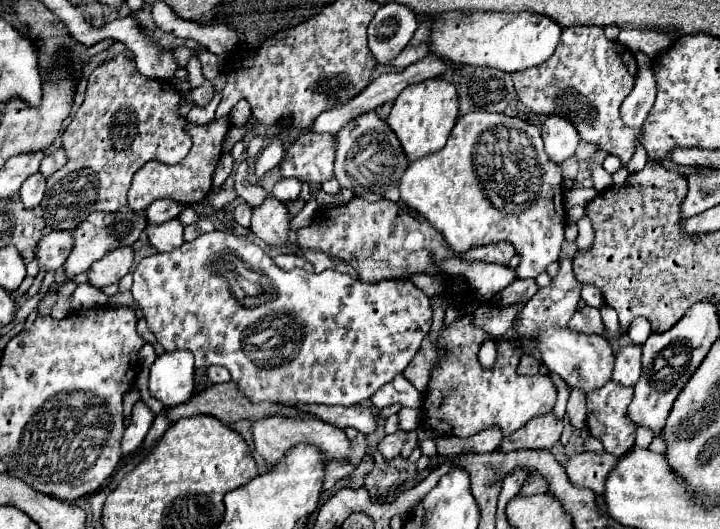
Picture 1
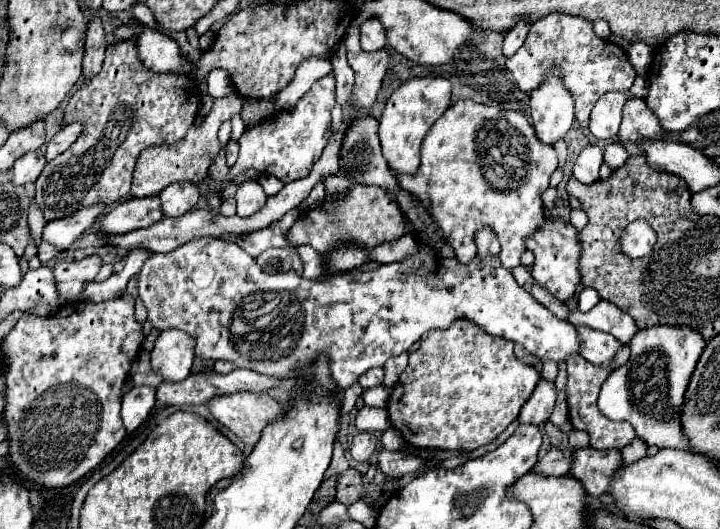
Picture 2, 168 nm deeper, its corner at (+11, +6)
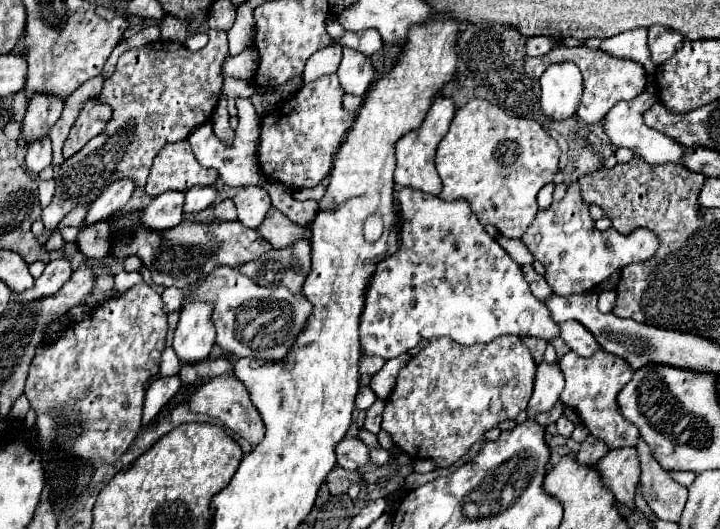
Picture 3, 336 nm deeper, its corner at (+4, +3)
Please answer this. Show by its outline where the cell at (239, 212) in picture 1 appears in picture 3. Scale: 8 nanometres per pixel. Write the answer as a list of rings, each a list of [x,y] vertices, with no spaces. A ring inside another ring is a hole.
[[[223,199],[215,207],[215,217],[221,221],[237,221],[237,207],[235,207],[233,199]]]

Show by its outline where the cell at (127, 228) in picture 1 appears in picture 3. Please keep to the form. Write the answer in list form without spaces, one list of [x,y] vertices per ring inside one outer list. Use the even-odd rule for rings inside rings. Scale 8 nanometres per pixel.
[[[167,191],[143,207],[139,211],[139,223],[153,231],[165,231],[177,227],[183,221],[183,193],[181,191]]]

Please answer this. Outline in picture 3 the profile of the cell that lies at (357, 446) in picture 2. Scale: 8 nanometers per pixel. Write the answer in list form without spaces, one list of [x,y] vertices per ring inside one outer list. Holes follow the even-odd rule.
[[[345,437],[345,441],[337,445],[335,453],[337,453],[337,465],[349,471],[355,471],[371,461],[371,449],[359,437],[353,439]]]

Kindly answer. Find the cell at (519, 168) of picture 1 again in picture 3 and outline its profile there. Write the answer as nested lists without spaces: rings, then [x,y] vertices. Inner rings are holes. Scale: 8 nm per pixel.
[[[473,99],[471,103],[455,111],[455,117],[447,135],[437,145],[435,167],[443,183],[439,197],[443,201],[453,201],[459,197],[467,199],[473,205],[473,209],[477,205],[475,213],[483,225],[497,227],[503,237],[521,239],[523,233],[527,231],[527,225],[533,221],[539,209],[537,207],[539,189],[551,183],[555,173],[559,171],[559,155],[561,155],[559,145],[555,143],[553,137],[549,137],[543,131],[543,127],[535,119],[509,117],[497,105],[491,105],[483,99]]]

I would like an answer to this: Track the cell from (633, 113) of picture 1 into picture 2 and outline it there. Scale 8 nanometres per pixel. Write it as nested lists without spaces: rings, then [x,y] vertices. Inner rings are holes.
[[[646,42],[632,44],[630,50],[628,50],[628,56],[630,56],[630,62],[632,62],[636,74],[646,74],[648,72],[650,62],[652,62],[652,48],[646,46]]]

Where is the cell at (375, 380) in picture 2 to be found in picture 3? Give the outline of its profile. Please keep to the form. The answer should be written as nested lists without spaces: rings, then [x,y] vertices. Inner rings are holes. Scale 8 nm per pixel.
[[[363,357],[361,359],[361,365],[359,365],[359,373],[373,377],[383,365],[385,365],[385,359],[379,359],[379,357]]]

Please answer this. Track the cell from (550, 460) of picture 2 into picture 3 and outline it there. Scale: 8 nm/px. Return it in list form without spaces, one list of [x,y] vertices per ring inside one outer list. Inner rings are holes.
[[[589,435],[581,443],[579,453],[577,453],[575,459],[577,459],[577,463],[583,463],[583,465],[595,465],[595,461],[599,461],[607,451],[609,451],[609,447],[601,439]]]

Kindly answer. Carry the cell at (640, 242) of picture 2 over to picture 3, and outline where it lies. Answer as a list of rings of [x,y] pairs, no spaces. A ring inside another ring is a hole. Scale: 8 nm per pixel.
[[[589,147],[581,149],[573,183],[567,189],[567,195],[551,203],[547,209],[539,211],[523,235],[523,245],[531,251],[531,255],[545,265],[545,281],[553,289],[555,295],[573,295],[585,293],[615,273],[619,267],[647,261],[659,249],[659,237],[651,229],[635,229],[631,235],[621,235],[615,231],[597,231],[593,219],[589,217],[587,203],[579,197],[577,182],[579,175],[594,173],[603,168],[603,159],[599,159]]]

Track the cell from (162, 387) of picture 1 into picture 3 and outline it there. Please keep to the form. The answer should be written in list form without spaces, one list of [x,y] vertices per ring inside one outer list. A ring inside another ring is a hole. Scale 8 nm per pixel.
[[[191,303],[181,311],[173,337],[173,349],[181,363],[195,365],[209,357],[215,343],[215,327],[211,325],[211,305]]]

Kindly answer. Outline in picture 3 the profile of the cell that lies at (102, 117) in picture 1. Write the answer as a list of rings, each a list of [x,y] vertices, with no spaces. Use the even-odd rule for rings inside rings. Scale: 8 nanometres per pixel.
[[[209,29],[209,43],[199,49],[199,51],[191,51],[187,47],[183,47],[181,43],[173,43],[173,41],[155,41],[137,49],[129,49],[125,51],[119,61],[117,61],[117,69],[115,73],[105,79],[103,89],[97,97],[99,103],[111,105],[111,119],[105,125],[103,133],[99,133],[97,137],[93,137],[79,153],[75,153],[73,157],[65,159],[65,163],[61,167],[57,167],[55,171],[55,195],[53,201],[43,209],[43,223],[45,229],[53,229],[69,211],[73,211],[75,207],[89,207],[107,185],[111,185],[113,181],[119,179],[133,179],[135,187],[145,187],[147,183],[147,175],[151,169],[151,163],[155,159],[155,155],[159,153],[159,149],[165,143],[175,143],[181,139],[187,139],[187,135],[197,129],[199,125],[203,125],[205,121],[211,119],[215,105],[221,97],[221,77],[219,77],[219,67],[223,63],[223,59],[227,57],[229,49],[227,49],[227,33],[225,31],[211,31]]]

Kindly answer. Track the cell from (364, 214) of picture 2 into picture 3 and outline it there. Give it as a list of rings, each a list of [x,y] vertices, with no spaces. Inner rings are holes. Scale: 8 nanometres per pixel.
[[[275,207],[269,211],[265,221],[259,225],[259,233],[263,233],[263,237],[267,237],[267,241],[271,239],[273,249],[289,249],[299,239],[307,239],[307,241],[311,239],[311,229],[309,227],[301,227],[301,225],[289,221]]]

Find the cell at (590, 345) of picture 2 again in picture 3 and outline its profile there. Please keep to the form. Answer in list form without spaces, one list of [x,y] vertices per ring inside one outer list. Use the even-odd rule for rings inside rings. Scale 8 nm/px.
[[[565,321],[561,327],[561,339],[581,357],[593,357],[595,351],[601,349],[597,339],[591,335],[589,329],[579,325],[577,321]]]

